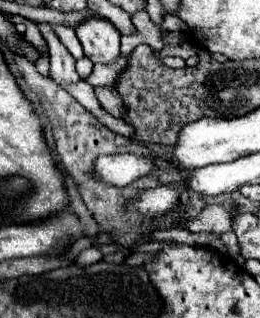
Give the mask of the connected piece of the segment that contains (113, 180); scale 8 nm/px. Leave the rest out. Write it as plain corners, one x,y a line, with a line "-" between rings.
129,153
123,155
103,155
95,163
95,175
99,175
101,181
107,181
115,187
131,185
135,179
153,173
157,167
153,161
147,161
143,157
135,157

